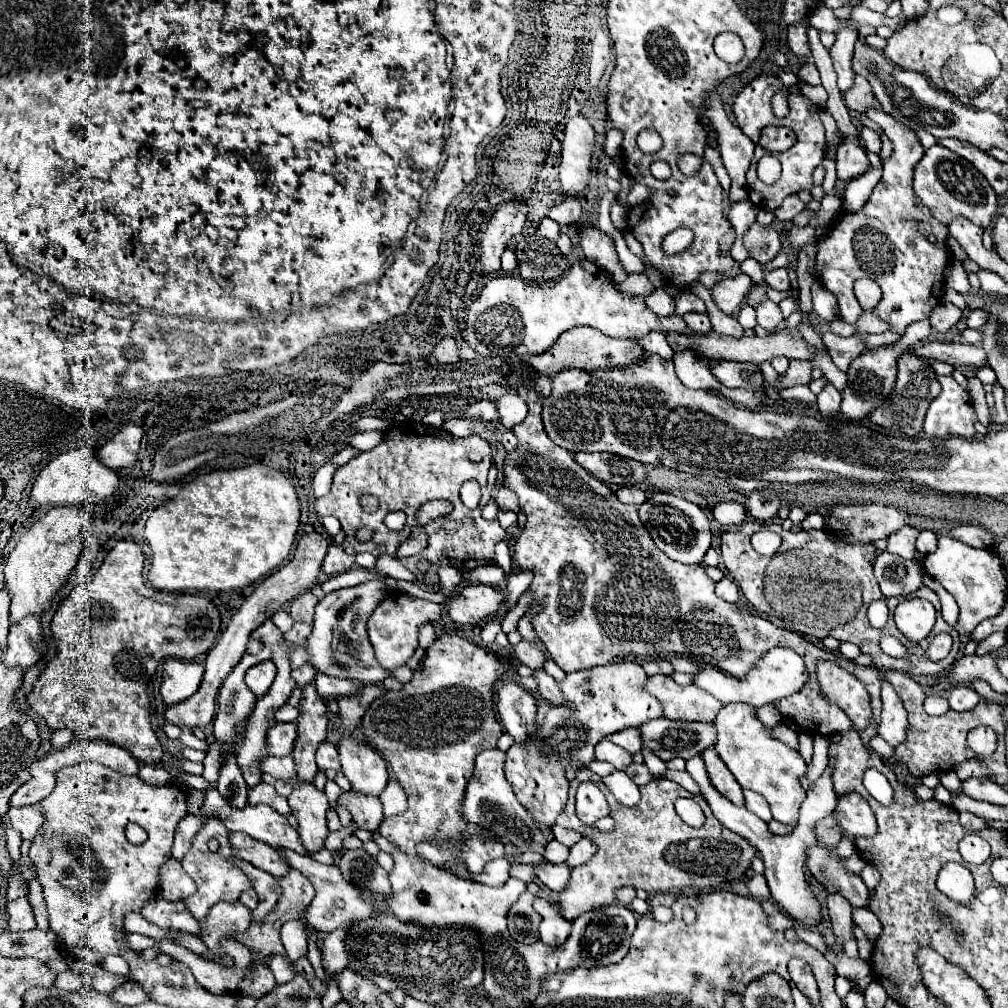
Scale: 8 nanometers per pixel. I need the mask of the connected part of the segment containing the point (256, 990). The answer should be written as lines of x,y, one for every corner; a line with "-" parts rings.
251,951
251,955
255,957
253,965
249,967
247,975
239,981
237,991
251,995
255,999
261,999
265,993
269,993
275,987
275,977
271,973
271,969
265,963
265,957
257,951

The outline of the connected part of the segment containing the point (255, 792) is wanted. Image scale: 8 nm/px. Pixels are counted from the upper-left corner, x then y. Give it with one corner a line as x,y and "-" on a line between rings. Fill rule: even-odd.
259,783
257,787
249,789
249,803
251,805
259,805
259,803
265,803
269,807
273,807
277,813
281,815
289,815
291,809
287,805
287,799
277,795
275,787
273,785
267,785
267,783

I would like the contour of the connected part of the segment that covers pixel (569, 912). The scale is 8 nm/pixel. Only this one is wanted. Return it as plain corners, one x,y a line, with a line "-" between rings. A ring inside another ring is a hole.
581,769
571,781
569,801
565,811
557,817
557,825
579,831
581,837
589,837
597,845
597,853
585,865
571,869
569,889
563,895
559,895
561,913
569,921
573,921
573,917
583,915
585,911
619,903
615,891
621,887
645,889
647,893
669,893
687,887
705,889
741,879
751,865
751,857
755,855
755,849
743,837
731,833
725,825
719,825
719,821
715,821
715,815
711,813
707,801
703,801
701,795
693,795
685,791
679,783
669,781
665,777
657,777
651,783
643,785
639,805
625,807
619,805
619,801
615,801
615,797
605,787
599,775
595,775
591,769
-
581,781
593,781
605,793
611,805
611,815
615,819
613,831
603,833
597,827
583,825
577,819
575,791
-
677,797
689,797
701,805
707,817
703,827
695,829
679,819
679,815
673,809
673,801

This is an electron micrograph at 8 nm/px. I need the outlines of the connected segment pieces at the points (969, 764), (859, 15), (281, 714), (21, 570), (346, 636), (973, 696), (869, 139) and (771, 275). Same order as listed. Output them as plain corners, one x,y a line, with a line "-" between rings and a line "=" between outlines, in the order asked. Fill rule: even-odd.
965,761
963,765
959,765
959,769
955,769
957,777
961,781
977,775
977,777
987,777
987,773
983,773
983,765
979,765
979,761
=
857,5
857,7
853,7
853,11
851,11
851,21
855,21
855,25
859,25
859,27
861,27
861,25
879,27
879,25
885,25
883,19
885,19
883,13
875,13
875,11
871,11
871,9
863,7
863,5
=
283,705
277,713
275,713
275,719
279,723
287,723
287,721
297,721
301,715
301,709
299,707
291,707
291,705
=
53,507
41,519
37,519
25,535
17,541
5,563
5,585
11,593
11,621
21,621
25,615
39,615
49,609
49,603
57,589
65,583
71,569
77,563
87,531
93,527
93,519
79,507
=
373,579
361,585
337,589
325,595
315,607
313,633
305,641
305,649
311,657
309,663
325,675
361,681
363,685
383,681
389,673
375,661
373,647
367,635
367,621
375,611
375,607
389,595
389,591
391,589
383,581
=
957,685
949,691
949,707
953,711
969,711
977,705
977,701
981,697
977,697
977,693
971,689
971,687
965,687
965,685
=
863,127
863,129
861,129
861,139
863,139
863,145
865,145
867,151
879,153
879,149
881,149
881,139
879,139
879,135
877,135
873,129
=
773,269
765,273
765,281
775,289
775,291
789,291
789,277
787,277
787,269

